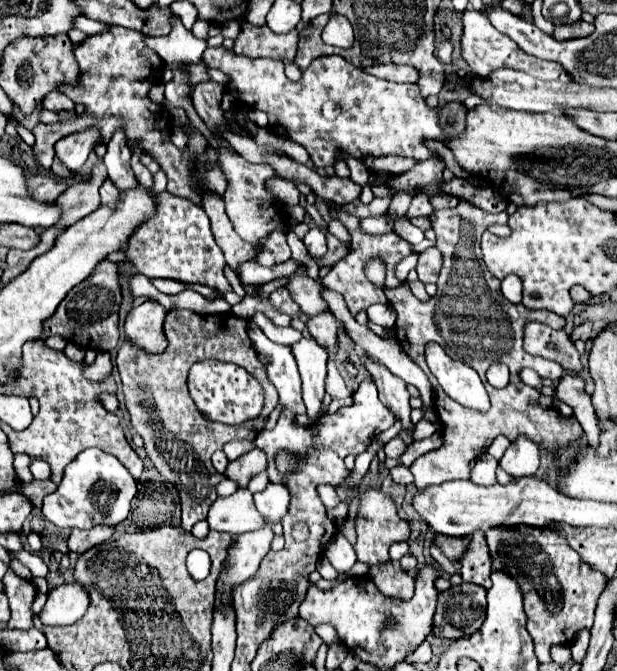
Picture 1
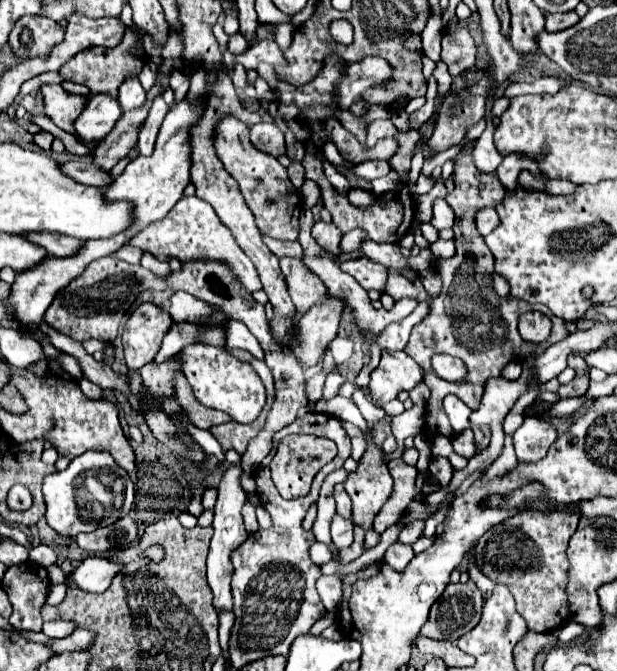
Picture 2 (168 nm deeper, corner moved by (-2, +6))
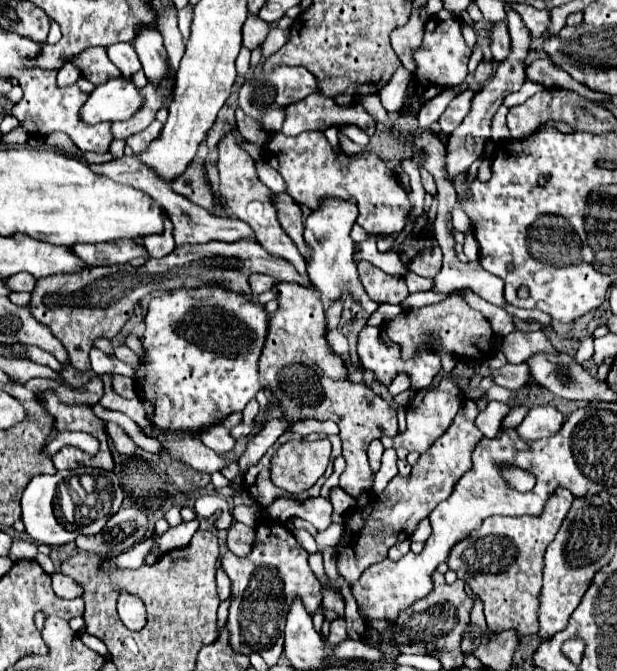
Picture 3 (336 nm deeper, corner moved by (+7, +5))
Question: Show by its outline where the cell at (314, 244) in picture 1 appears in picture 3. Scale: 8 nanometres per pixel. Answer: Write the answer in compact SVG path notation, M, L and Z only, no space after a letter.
M325 199L317 211L313 211L305 221L305 241L313 249L313 257L307 261L307 275L311 281L311 287L327 297L331 303L339 301L345 295L355 295L355 303L363 309L369 309L373 313L379 303L371 301L369 295L365 295L365 289L361 285L361 279L357 275L357 265L353 263L353 241L349 237L349 231L357 219L357 203L353 199Z

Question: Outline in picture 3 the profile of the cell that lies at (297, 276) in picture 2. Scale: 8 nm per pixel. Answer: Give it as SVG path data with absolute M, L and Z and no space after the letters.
M233 133L223 135L223 139L217 145L217 151L219 151L219 161L217 161L219 195L225 201L225 205L235 213L235 217L239 217L247 225L251 225L257 241L261 243L261 247L265 247L265 251L287 259L299 271L299 275L305 275L305 259L301 257L297 247L293 247L293 241L289 241L289 237L285 235L285 231L279 223L279 217L277 217L277 209L273 205L273 193L257 177L255 159L237 145Z

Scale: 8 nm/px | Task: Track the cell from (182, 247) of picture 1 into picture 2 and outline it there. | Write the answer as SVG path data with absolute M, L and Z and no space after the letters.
M182 196L180 202L162 220L152 222L144 230L140 230L140 234L134 234L130 238L130 244L144 252L154 254L162 262L166 262L170 256L176 256L180 262L188 262L188 260L200 258L200 256L206 256L210 260L228 260L228 264L234 268L234 274L240 278L242 286L248 292L262 290L262 282L258 278L258 272L256 272L252 260L234 242L230 230L220 222L214 208L196 196L188 196L188 198Z

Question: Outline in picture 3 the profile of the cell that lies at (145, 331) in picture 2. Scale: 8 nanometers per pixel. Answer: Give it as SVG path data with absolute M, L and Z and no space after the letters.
M115 375L115 377L113 377L113 389L115 389L121 397L127 397L127 399L137 397L137 385L135 385L135 381L129 379L129 377L123 377L123 375Z

